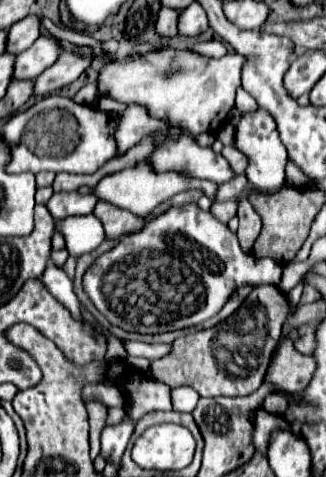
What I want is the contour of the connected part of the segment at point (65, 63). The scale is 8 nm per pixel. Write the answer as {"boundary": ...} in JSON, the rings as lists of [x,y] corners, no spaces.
{"boundary":[[[63,53],[43,75],[35,79],[35,97],[45,97],[69,83],[73,83],[87,67],[91,65],[89,57]]]}

